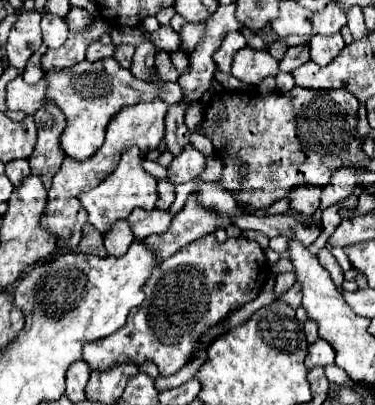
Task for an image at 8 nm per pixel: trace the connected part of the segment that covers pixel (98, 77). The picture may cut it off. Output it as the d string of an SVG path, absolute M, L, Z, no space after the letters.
M103 58L99 62L83 62L83 68L81 64L77 64L71 68L49 70L45 74L45 78L49 80L47 96L67 116L67 128L63 130L63 136L61 136L63 152L75 160L85 160L101 148L105 138L105 126L109 124L111 116L119 112L119 108L123 108L123 104L135 104L139 100L154 100L156 96L169 105L183 100L183 88L179 88L177 82L155 86L131 76L131 72L123 68L115 58Z

